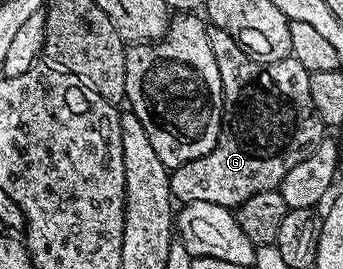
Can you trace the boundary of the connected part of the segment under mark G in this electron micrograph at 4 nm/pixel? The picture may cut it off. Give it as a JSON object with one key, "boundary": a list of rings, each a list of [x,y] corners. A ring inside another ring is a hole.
{"boundary":[[[209,27],[208,37],[222,78],[224,113],[220,116],[218,142],[210,154],[171,169],[168,181],[173,201],[181,205],[214,202],[214,206],[235,210],[246,202],[246,198],[254,198],[254,194],[277,191],[286,174],[319,146],[320,140],[326,136],[326,125],[314,110],[314,98],[310,98],[310,74],[302,62],[292,55],[269,64],[258,62],[234,42],[226,30]]]}

